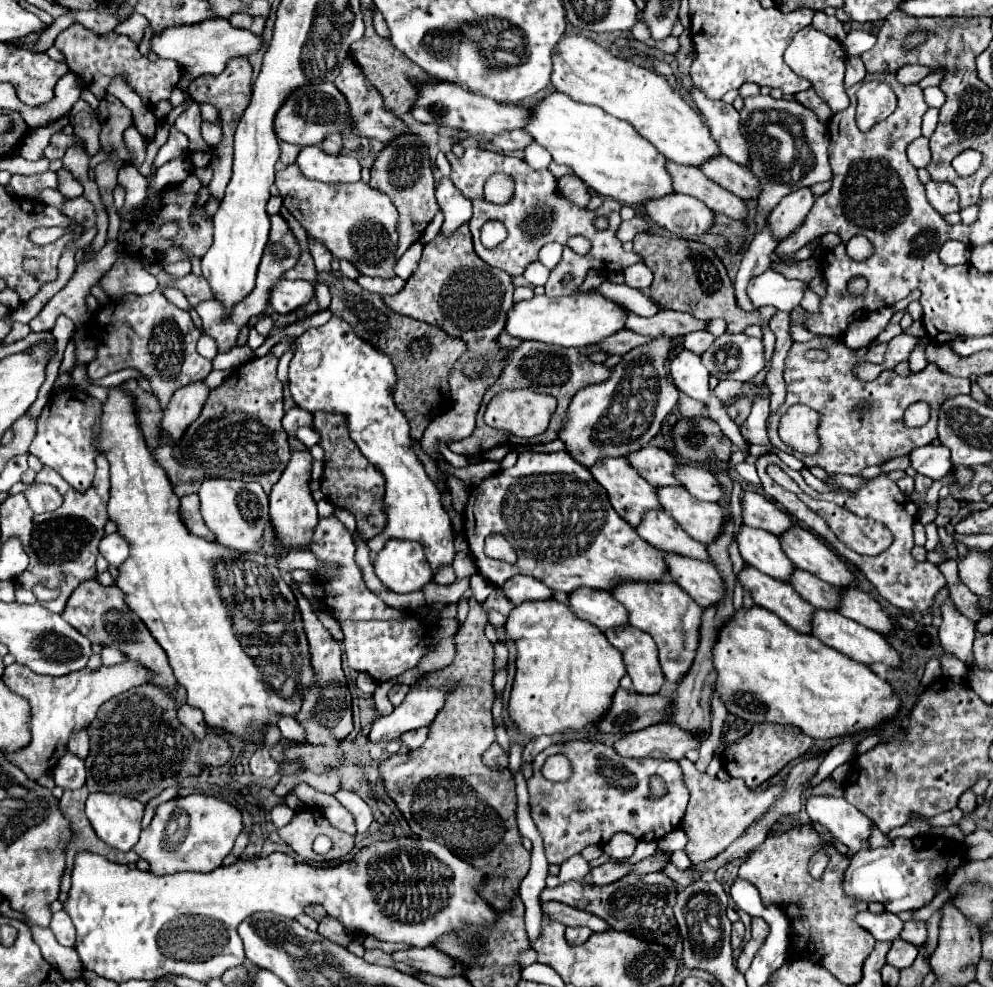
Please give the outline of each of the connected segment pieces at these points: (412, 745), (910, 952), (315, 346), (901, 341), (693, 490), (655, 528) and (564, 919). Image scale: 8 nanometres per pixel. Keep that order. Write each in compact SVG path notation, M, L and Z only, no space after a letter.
M424 727L424 729L418 729L418 731L408 731L408 733L404 733L404 735L400 737L400 741L402 741L408 749L418 749L418 747L426 741L426 737L428 737L428 729Z
M896 939L892 943L892 949L888 951L888 963L898 967L898 969L904 969L904 967L910 967L914 963L918 955L918 947L916 945L910 945L902 939Z
M332 317L318 329L308 329L298 339L276 345L270 353L282 357L290 343L296 343L290 361L290 391L296 405L312 413L330 411L344 415L354 443L386 477L384 503L388 523L378 537L368 541L368 547L382 547L388 537L410 539L424 547L434 573L444 565L452 565L456 551L450 517L440 503L440 491L428 479L412 449L410 425L392 401L396 373L390 357L360 339L340 317Z
M906 333L894 337L888 343L888 351L886 351L886 357L884 357L882 367L884 369L894 369L900 361L908 361L910 359L910 353L916 347L916 343L918 343L918 337L912 337L912 335L906 335Z
M684 465L676 469L676 477L684 483L688 493L700 501L720 501L724 497L720 481L706 467Z
M648 511L638 525L638 535L664 553L678 553L700 561L712 561L704 543L694 541L666 511Z
M542 903L542 911L546 915L550 915L552 919L572 927L572 925L586 925L592 931L600 933L600 931L608 931L610 925L606 925L606 921L602 921L600 917L594 917L592 913L586 913L582 909L574 909L570 905L562 905L562 903Z

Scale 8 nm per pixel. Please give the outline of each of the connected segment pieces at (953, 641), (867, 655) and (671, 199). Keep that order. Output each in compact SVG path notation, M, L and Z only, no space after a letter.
M944 601L940 605L940 613L942 613L942 625L940 625L942 647L954 653L970 669L976 669L974 657L972 657L972 641L976 633L976 623L964 617L950 601Z
M818 609L814 613L814 619L812 619L812 635L818 637L822 643L826 643L828 647L844 653L846 657L858 661L858 663L864 663L864 665L872 665L872 663L884 663L886 667L892 667L892 669L900 669L902 667L902 659L900 655L892 649L892 645L886 641L884 635L868 629L868 627L862 627L858 625L856 621L852 619L846 619L844 615L836 613L836 611L824 611L824 609Z
M682 193L652 199L646 203L646 211L656 225L686 239L706 233L714 223L712 209L708 209L702 201Z

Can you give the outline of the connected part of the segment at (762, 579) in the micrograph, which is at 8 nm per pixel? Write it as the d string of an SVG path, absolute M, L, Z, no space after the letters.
M744 567L740 571L740 583L746 591L752 593L756 605L770 609L790 627L810 635L810 613L814 611L814 607L804 601L794 591L794 587L784 581L776 581L754 567Z

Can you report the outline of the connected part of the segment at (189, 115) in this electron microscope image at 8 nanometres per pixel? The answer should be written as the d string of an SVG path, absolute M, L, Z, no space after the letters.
M192 103L174 123L174 127L184 133L190 141L188 145L188 151L194 153L194 151L208 151L210 145L202 139L202 133L200 133L200 125L202 125L202 117L200 117L200 105L198 103Z

